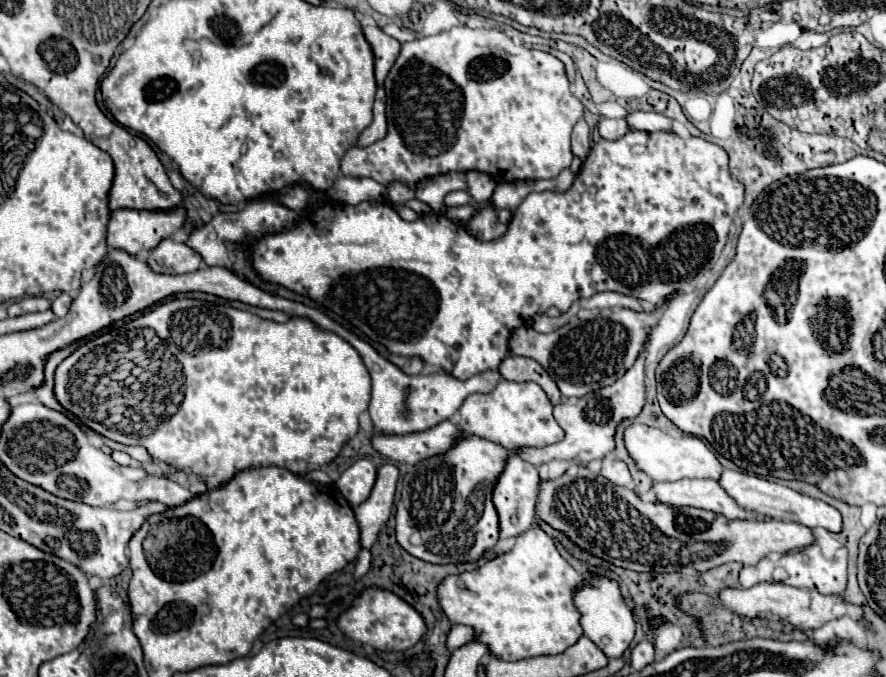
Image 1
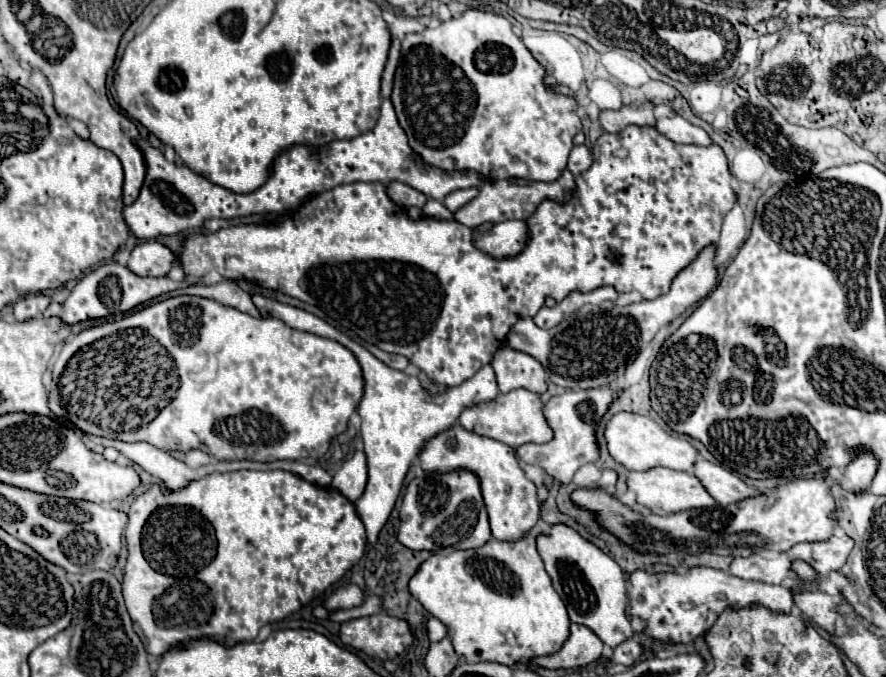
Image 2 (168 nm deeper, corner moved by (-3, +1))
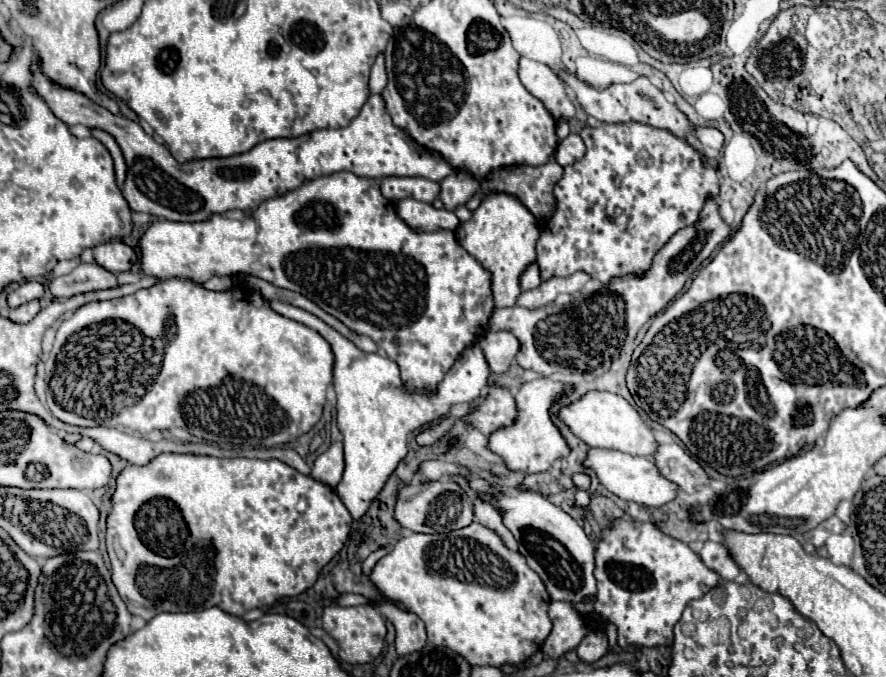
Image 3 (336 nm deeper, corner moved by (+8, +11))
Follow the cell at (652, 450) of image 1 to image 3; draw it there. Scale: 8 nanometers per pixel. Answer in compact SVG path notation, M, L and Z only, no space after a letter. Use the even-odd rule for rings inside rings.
M590 390L580 400L562 406L556 412L556 416L570 428L574 436L578 436L582 442L594 448L610 448L634 456L652 456L658 446L652 436L652 430L644 424L638 412L622 396L612 392Z

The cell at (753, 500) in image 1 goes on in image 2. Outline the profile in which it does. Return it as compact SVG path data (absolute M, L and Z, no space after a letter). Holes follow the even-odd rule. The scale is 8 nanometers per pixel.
M697 460L695 476L703 482L707 492L723 506L763 494L761 490L747 486L741 480L741 476L735 474L733 470L727 470L723 466L717 466L717 464L707 462L707 460Z

